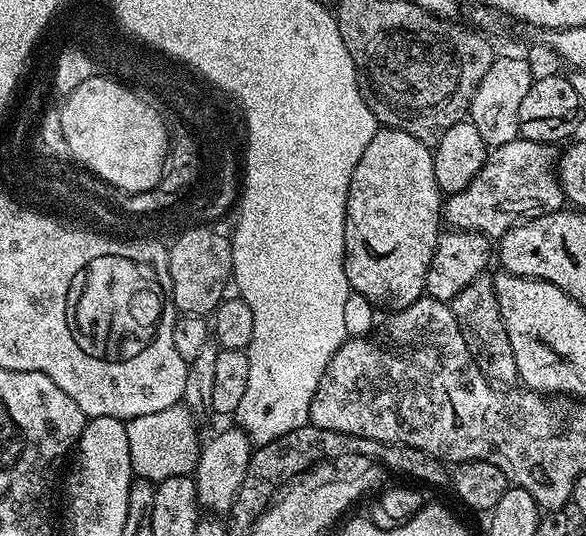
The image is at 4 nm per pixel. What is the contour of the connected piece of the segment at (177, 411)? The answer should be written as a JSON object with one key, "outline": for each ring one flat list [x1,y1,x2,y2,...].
{"outline":[[179,404,169,410,127,421,132,471,139,479,157,484,166,478,191,475,195,471,202,444,198,442,198,432,192,419,193,413]]}

